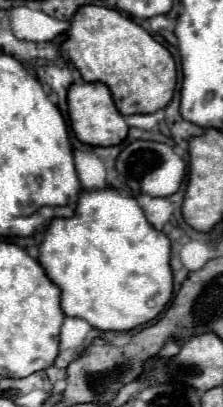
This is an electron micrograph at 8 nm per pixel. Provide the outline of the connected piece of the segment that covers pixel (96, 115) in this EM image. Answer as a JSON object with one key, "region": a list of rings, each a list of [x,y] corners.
{"region":[[[100,82],[72,84],[70,90],[68,90],[68,112],[70,112],[72,130],[76,132],[76,138],[82,144],[88,144],[88,146],[118,146],[128,136],[128,126],[124,122],[124,116],[116,110],[106,84],[100,84]]]}

